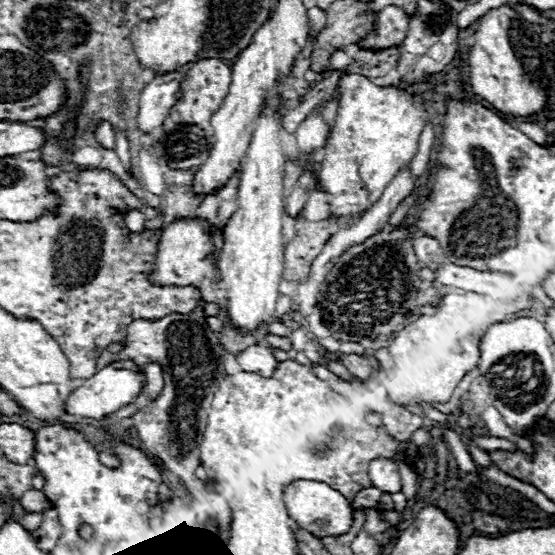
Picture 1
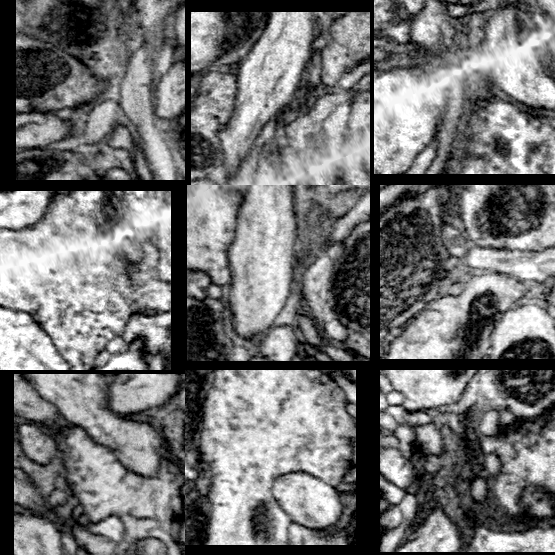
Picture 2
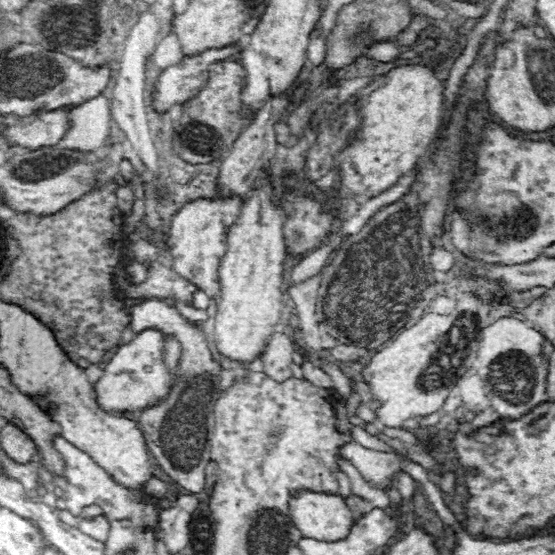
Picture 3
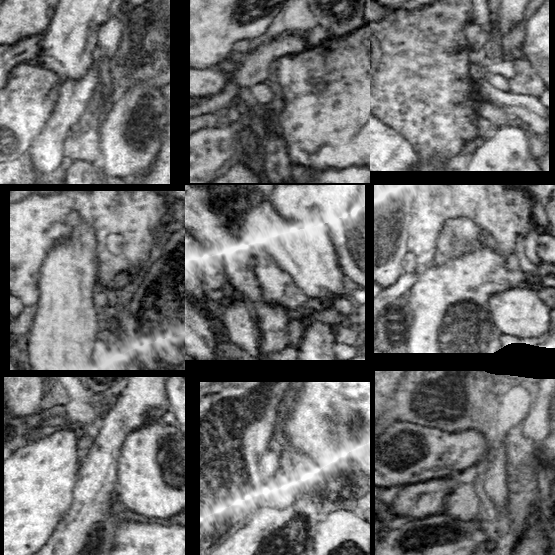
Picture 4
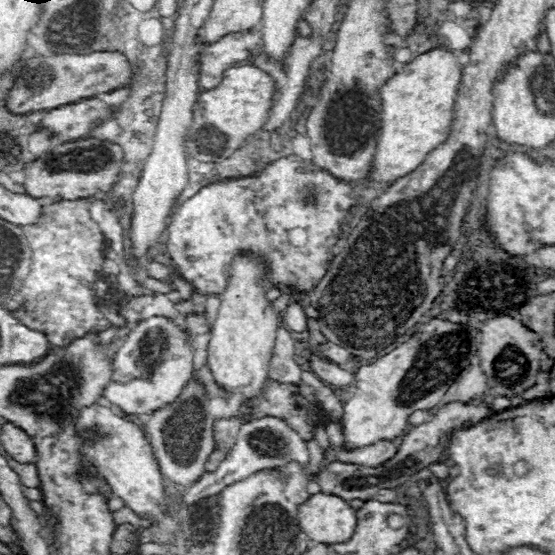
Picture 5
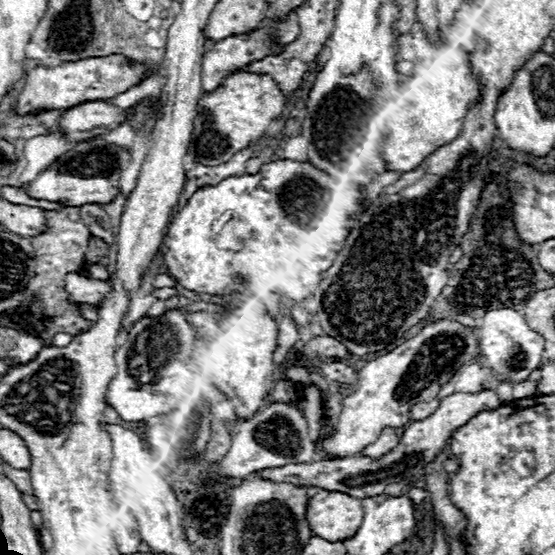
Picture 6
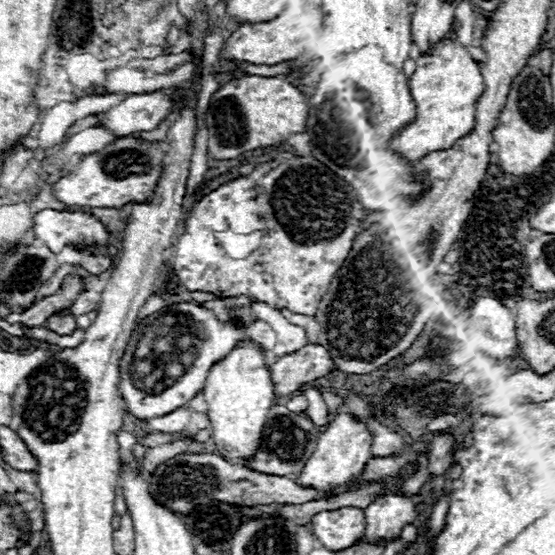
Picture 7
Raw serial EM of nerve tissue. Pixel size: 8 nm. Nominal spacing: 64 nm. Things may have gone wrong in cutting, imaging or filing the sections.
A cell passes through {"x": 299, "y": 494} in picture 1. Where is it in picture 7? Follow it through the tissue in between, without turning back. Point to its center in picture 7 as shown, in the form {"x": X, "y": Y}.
{"x": 337, "y": 530}

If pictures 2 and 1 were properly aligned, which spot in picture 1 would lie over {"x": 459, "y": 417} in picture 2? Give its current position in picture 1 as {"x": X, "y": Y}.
{"x": 448, "y": 420}

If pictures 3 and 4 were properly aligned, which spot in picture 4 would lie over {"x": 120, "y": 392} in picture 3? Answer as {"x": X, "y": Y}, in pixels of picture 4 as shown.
{"x": 292, "y": 199}

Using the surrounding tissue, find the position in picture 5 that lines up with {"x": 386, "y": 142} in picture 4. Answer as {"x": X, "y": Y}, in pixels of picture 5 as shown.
{"x": 30, "y": 339}

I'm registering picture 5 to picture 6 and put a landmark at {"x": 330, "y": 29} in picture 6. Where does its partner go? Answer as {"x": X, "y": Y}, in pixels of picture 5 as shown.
{"x": 334, "y": 24}

